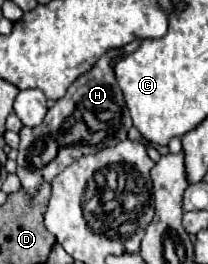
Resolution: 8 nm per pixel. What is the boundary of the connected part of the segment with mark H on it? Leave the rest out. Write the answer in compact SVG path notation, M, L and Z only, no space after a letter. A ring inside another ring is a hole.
M108 51L98 59L94 69L90 73L84 73L62 99L54 103L52 109L48 109L44 121L38 127L22 127L20 129L20 147L18 147L18 169L16 175L22 181L22 187L28 193L34 193L36 187L44 181L52 181L62 169L72 165L84 155L96 153L104 147L114 147L116 143L126 139L128 129L132 127L130 113L126 109L122 91L118 89L118 81L114 75L114 69L110 67L110 59L118 51ZM88 119L88 123L84 121ZM90 119L104 121L108 127L104 127L104 139L100 143L94 143L98 139L98 131L90 129Z

